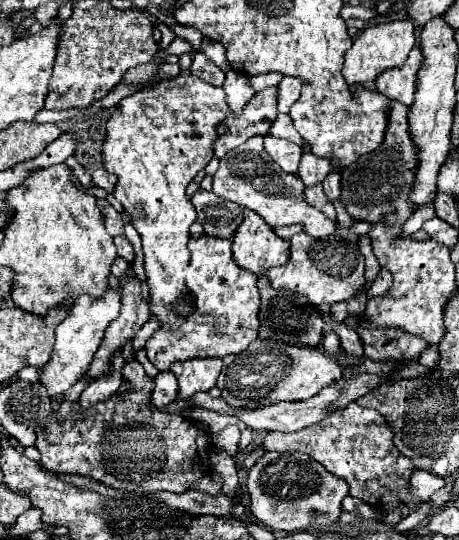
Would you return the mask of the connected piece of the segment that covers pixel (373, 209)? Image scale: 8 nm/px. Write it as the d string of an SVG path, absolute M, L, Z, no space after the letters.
M390 102L388 126L384 142L370 154L360 156L354 164L346 166L342 176L342 196L340 202L354 220L368 224L374 222L400 222L404 224L414 214L414 204L410 202L412 182L416 180L420 148L408 134L408 106L402 102Z

